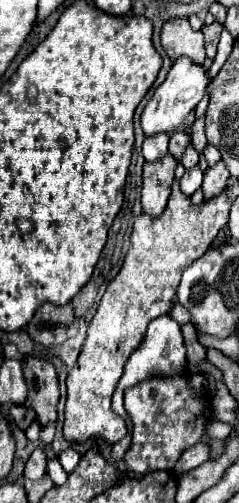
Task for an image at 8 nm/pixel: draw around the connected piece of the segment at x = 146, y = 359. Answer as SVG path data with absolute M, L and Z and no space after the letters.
M162 315L148 325L148 331L146 331L140 347L128 357L128 361L124 365L124 373L122 373L122 377L116 385L114 395L112 395L112 409L114 409L114 413L118 413L126 421L126 427L128 427L128 435L112 445L112 459L114 461L120 461L124 457L124 453L128 451L130 439L132 439L132 421L130 421L126 409L124 409L124 389L128 385L136 385L136 381L144 381L152 375L172 377L172 375L182 375L182 373L186 373L186 347L184 347L184 341L182 341L180 325L170 315Z

